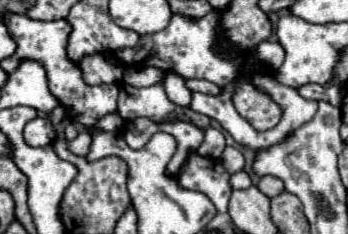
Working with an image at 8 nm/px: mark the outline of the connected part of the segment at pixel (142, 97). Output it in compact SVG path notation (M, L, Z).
M127 83L119 85L119 103L117 103L117 113L125 121L133 121L137 117L147 117L153 121L171 121L175 119L177 113L185 113L191 117L193 125L199 129L209 127L209 117L191 111L189 107L179 107L171 103L165 95L163 83L155 83L149 87L133 87Z

